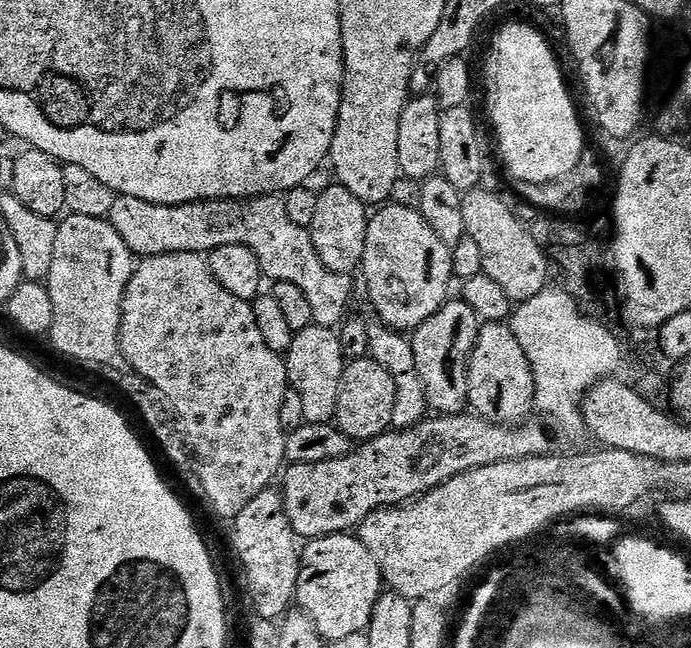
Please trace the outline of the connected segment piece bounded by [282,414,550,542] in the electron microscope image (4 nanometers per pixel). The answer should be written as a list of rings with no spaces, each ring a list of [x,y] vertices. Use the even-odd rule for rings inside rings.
[[[461,414],[458,416],[442,416],[433,415],[431,418],[425,418],[418,424],[413,424],[407,430],[389,430],[383,436],[375,437],[367,443],[361,443],[349,456],[336,458],[330,462],[314,462],[313,464],[288,464],[286,471],[283,473],[282,491],[284,493],[284,513],[286,518],[290,518],[290,526],[293,532],[301,541],[317,540],[323,536],[338,536],[341,534],[351,533],[353,530],[359,529],[364,519],[370,514],[374,514],[380,508],[395,508],[398,504],[406,504],[416,499],[418,496],[424,496],[430,490],[434,490],[438,485],[446,483],[450,478],[454,478],[458,474],[468,472],[471,468],[481,468],[482,466],[490,466],[498,462],[506,462],[507,460],[521,460],[522,458],[530,458],[531,456],[547,456],[550,448],[548,448],[548,436],[533,422],[525,422],[519,426],[505,426],[503,424],[493,424],[490,420],[485,420],[475,414]]]

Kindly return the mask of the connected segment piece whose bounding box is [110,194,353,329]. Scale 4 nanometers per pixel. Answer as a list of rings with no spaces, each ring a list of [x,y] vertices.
[[[117,195],[114,202],[110,222],[114,230],[126,242],[133,257],[147,258],[174,254],[175,252],[198,252],[207,254],[218,250],[218,246],[247,246],[258,254],[258,262],[262,266],[265,277],[272,282],[291,282],[306,294],[310,301],[310,310],[314,310],[314,321],[321,328],[335,329],[345,319],[344,311],[352,300],[351,275],[343,276],[337,272],[326,270],[322,266],[322,258],[318,258],[318,250],[314,250],[311,231],[297,226],[286,214],[286,206],[279,195],[249,196],[246,200],[199,200],[193,204],[155,204],[138,198]]]

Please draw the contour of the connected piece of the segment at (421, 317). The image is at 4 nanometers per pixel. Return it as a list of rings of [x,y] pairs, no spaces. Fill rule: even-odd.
[[[393,203],[371,213],[363,272],[368,296],[380,315],[379,323],[401,334],[419,328],[445,304],[450,296],[448,283],[454,280],[452,253],[430,230],[426,218],[417,209]]]

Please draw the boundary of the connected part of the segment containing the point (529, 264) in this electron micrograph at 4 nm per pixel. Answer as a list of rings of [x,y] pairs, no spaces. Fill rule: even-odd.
[[[480,187],[474,189],[464,196],[462,214],[466,218],[467,236],[474,238],[482,253],[483,275],[494,278],[512,301],[530,300],[549,287],[550,261],[543,247],[534,242],[529,225],[519,221],[499,195]]]

